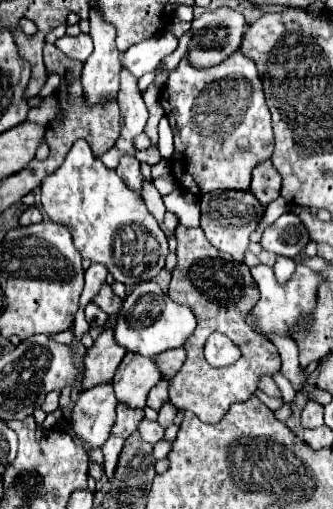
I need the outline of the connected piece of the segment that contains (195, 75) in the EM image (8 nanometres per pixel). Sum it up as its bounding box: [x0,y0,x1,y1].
[160,51,274,195]

